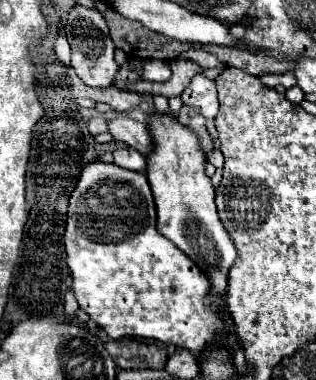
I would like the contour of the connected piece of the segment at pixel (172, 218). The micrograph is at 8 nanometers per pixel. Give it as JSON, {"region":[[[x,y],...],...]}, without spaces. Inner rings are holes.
{"region":[[[153,114],[149,128],[155,136],[155,150],[147,156],[147,180],[157,206],[157,230],[205,272],[211,282],[211,292],[219,298],[219,308],[223,310],[221,318],[229,320],[229,314],[225,312],[227,278],[229,268],[237,258],[237,248],[219,218],[215,206],[215,188],[205,176],[205,154],[199,148],[197,136],[181,126],[175,118]]]}

